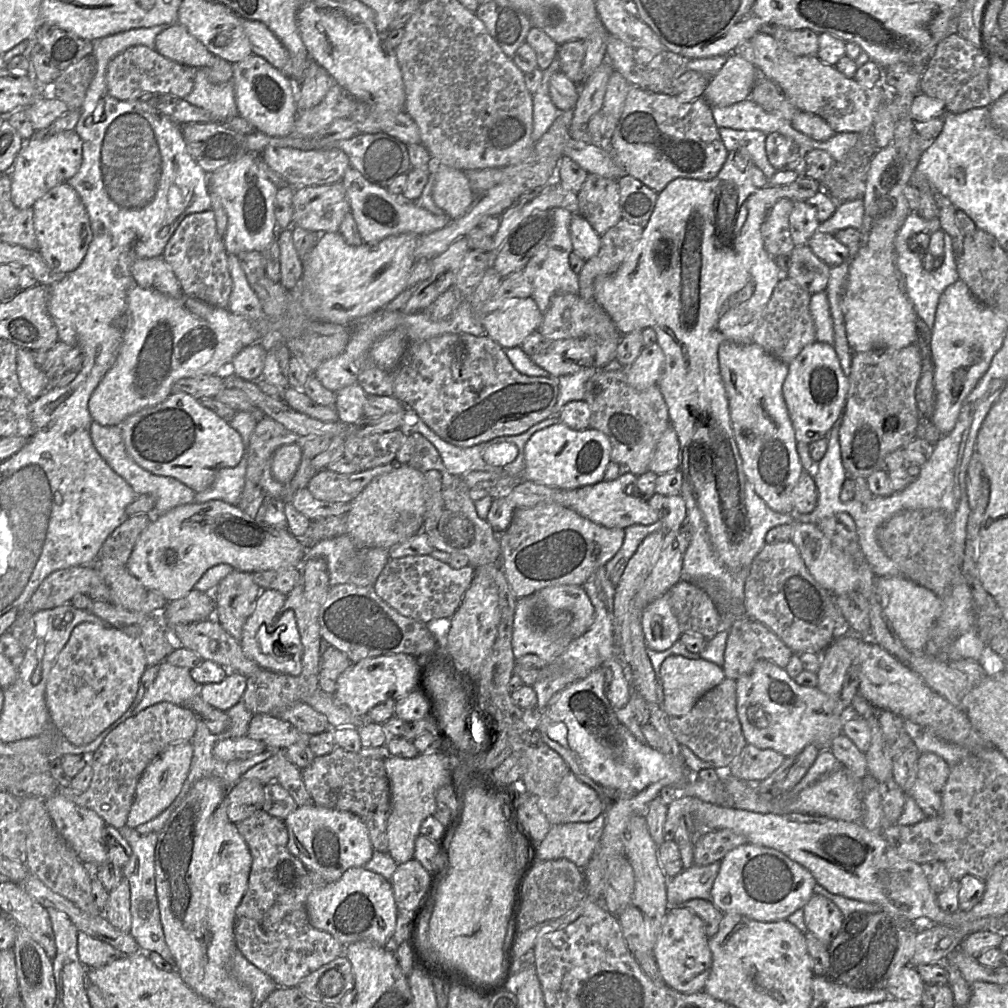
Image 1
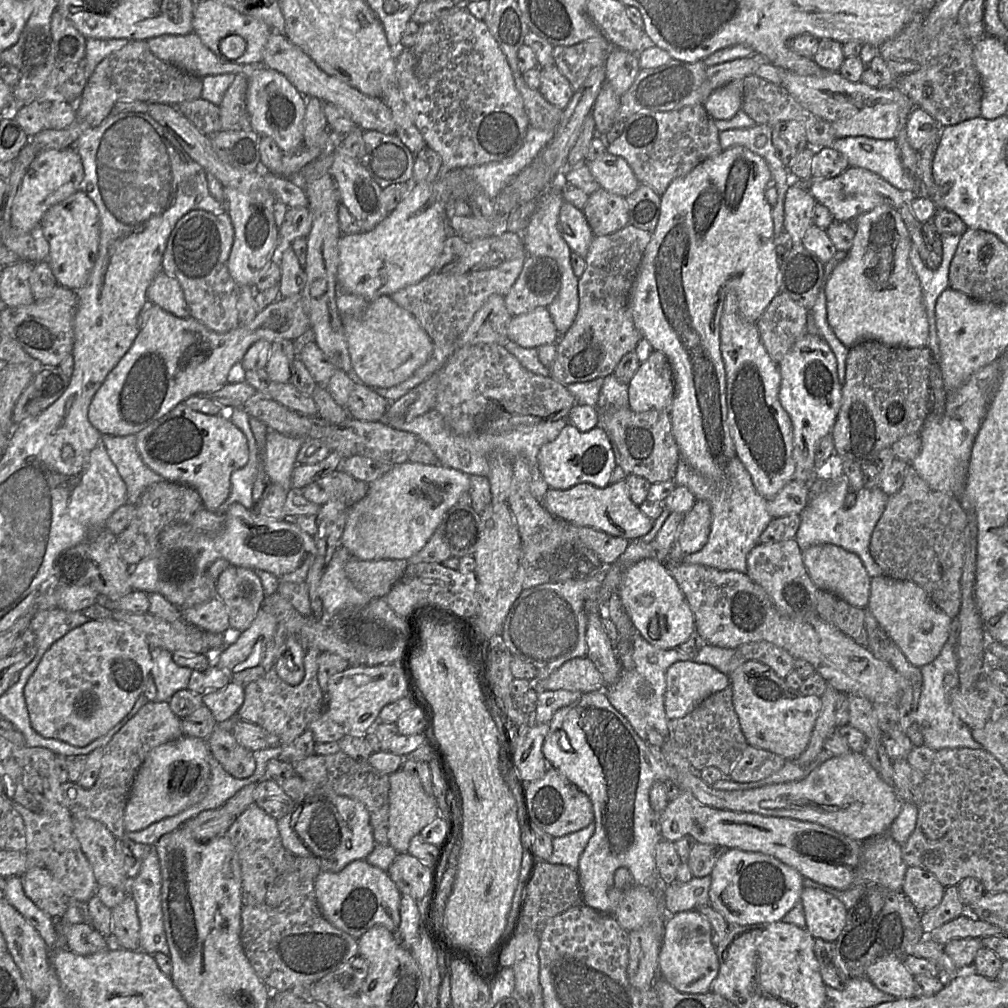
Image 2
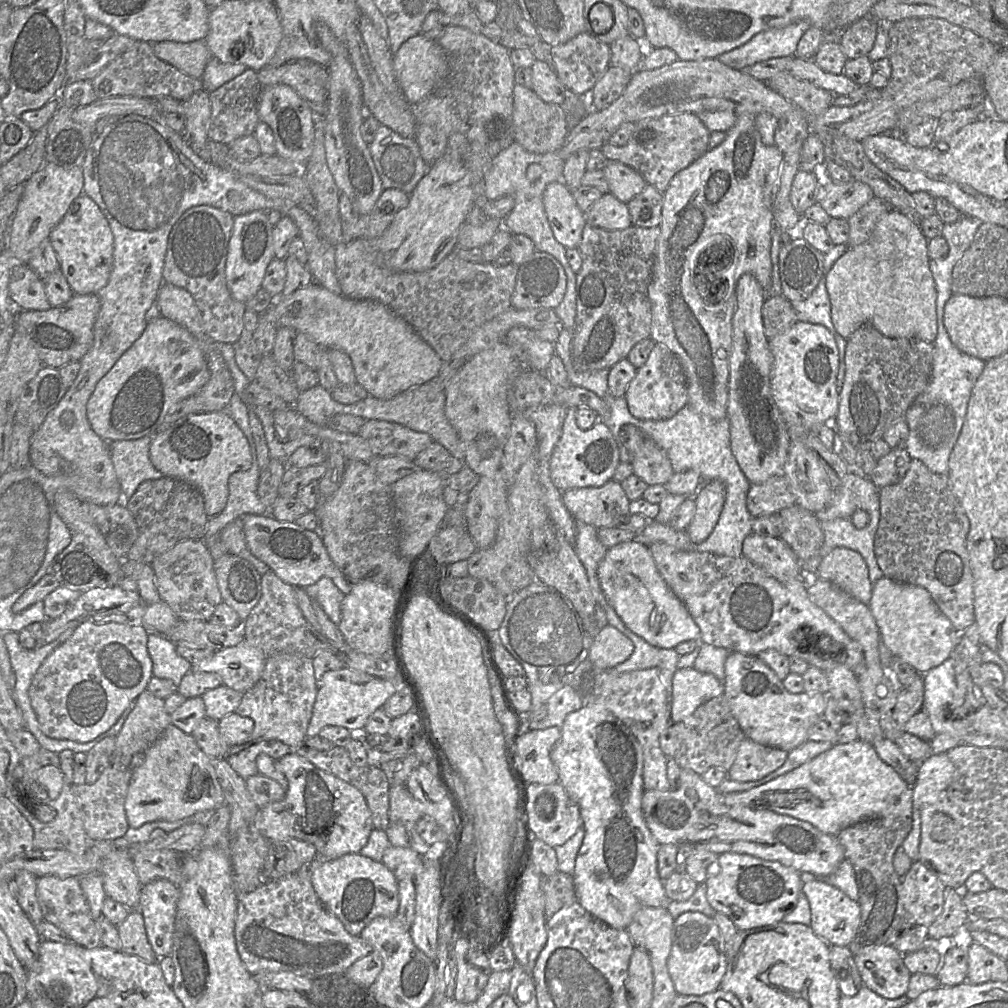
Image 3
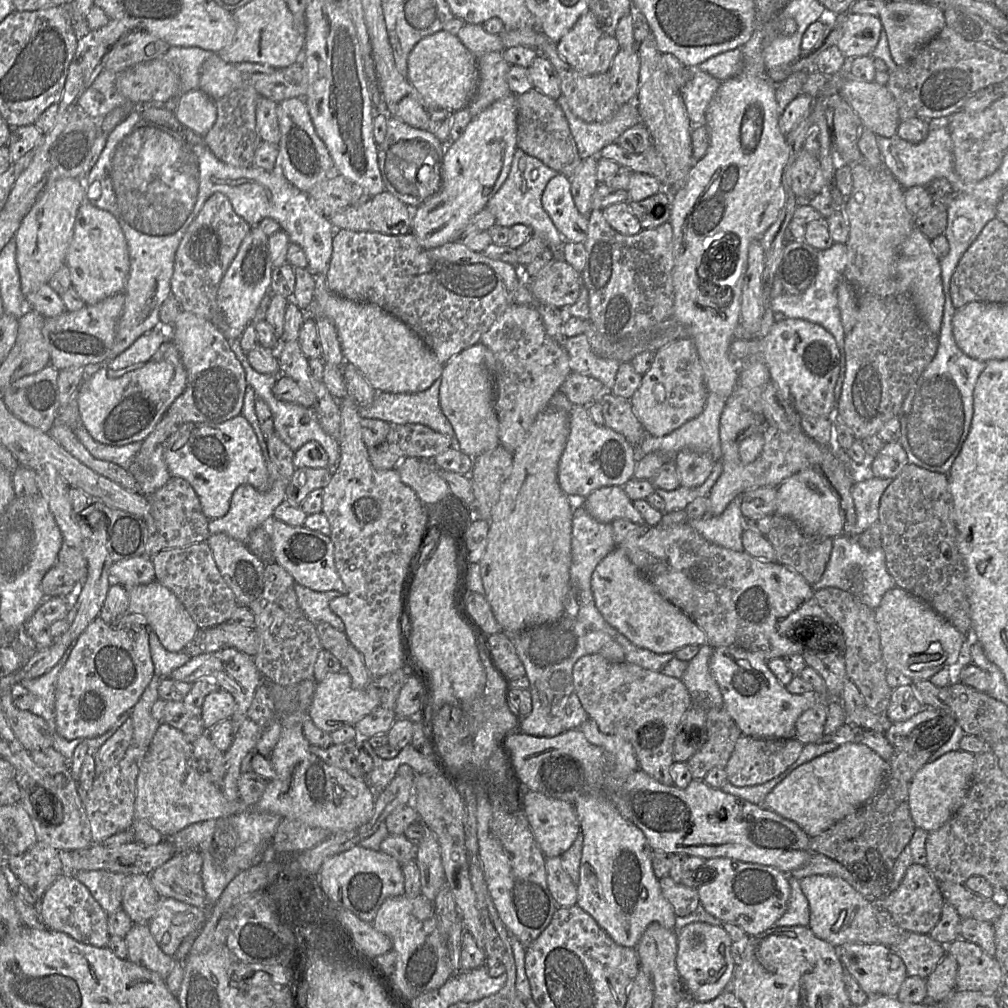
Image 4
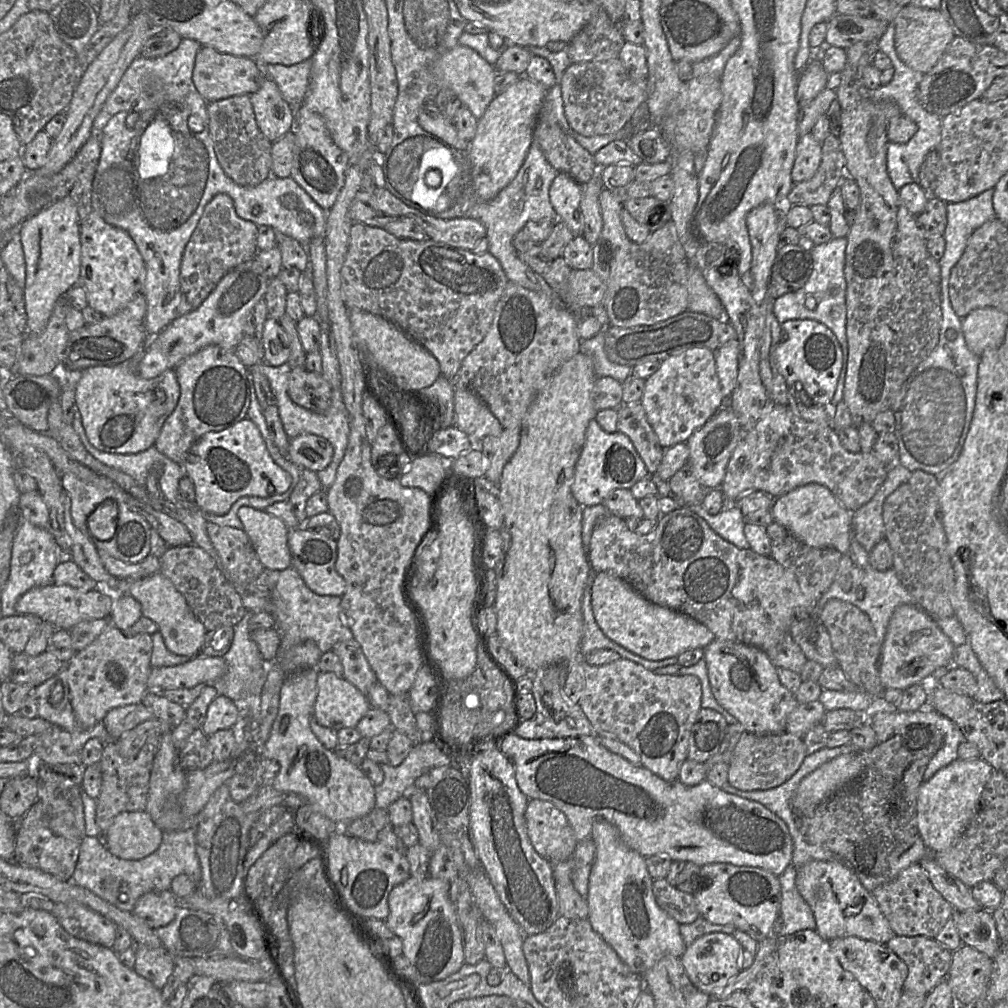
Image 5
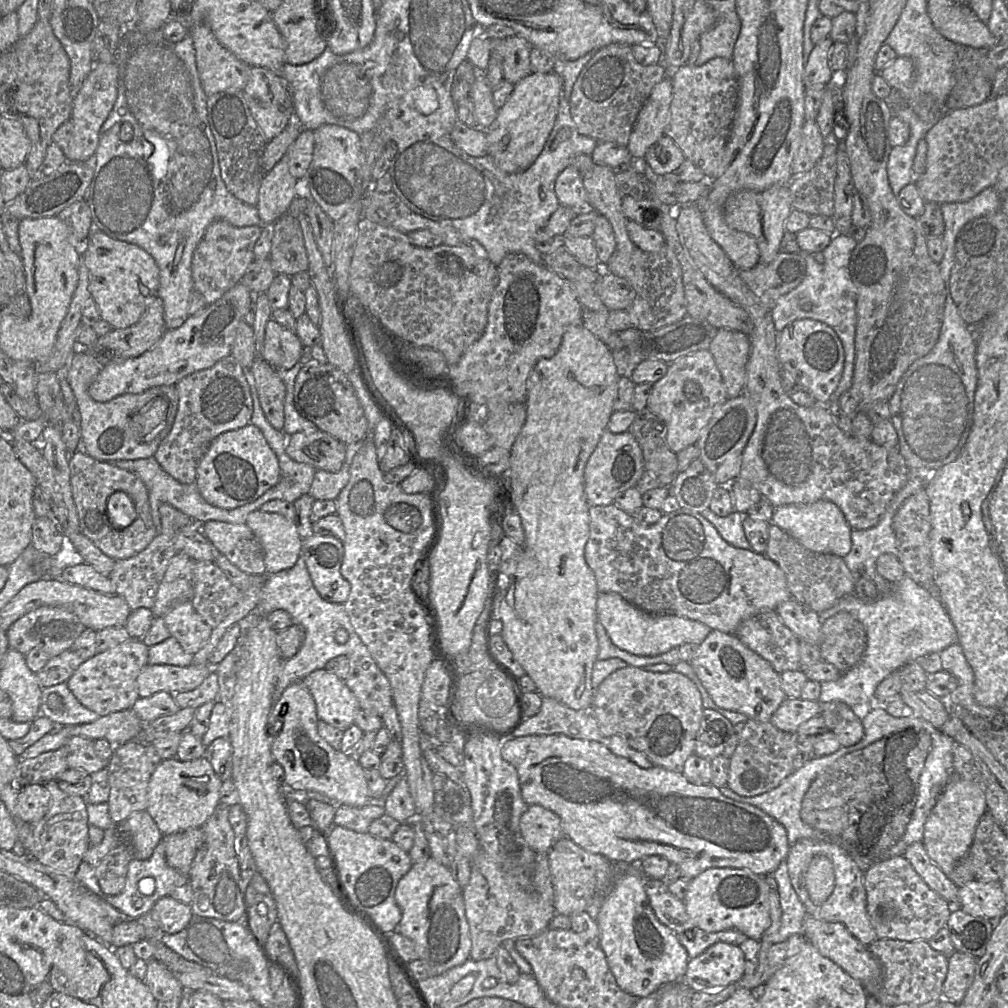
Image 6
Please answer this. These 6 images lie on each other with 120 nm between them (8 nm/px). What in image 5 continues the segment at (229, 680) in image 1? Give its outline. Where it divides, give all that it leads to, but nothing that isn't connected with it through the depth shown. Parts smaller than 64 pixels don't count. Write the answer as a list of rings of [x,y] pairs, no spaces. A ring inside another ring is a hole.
[[[217,695],[208,706],[201,728],[209,737],[218,730],[233,728],[238,718],[238,705],[224,695]]]

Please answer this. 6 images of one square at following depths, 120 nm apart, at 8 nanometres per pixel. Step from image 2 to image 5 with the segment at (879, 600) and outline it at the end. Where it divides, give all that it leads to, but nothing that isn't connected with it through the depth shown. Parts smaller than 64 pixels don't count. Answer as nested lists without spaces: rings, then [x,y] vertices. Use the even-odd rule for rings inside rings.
[[[902,604],[893,612],[887,626],[881,646],[879,672],[884,688],[905,690],[912,685],[926,683],[931,674],[942,666],[952,665],[955,646],[949,637],[941,630],[936,620],[915,604]]]

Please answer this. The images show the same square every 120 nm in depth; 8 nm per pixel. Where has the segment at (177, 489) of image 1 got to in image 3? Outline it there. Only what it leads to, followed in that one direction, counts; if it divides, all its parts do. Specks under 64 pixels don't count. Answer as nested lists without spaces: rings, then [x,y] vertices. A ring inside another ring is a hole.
[[[144,436],[134,440],[116,440],[109,444],[122,499],[130,498],[142,482],[164,476],[151,462],[149,450],[152,440],[153,436]]]

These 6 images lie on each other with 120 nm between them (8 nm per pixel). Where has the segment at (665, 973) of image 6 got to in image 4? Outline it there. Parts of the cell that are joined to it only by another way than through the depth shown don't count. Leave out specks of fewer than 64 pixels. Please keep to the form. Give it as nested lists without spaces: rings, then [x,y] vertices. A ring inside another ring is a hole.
[[[591,792],[575,802],[584,836],[577,885],[577,905],[588,913],[618,945],[636,948],[646,928],[657,922],[675,929],[676,915],[655,876],[651,848],[644,833],[624,818],[602,792]]]

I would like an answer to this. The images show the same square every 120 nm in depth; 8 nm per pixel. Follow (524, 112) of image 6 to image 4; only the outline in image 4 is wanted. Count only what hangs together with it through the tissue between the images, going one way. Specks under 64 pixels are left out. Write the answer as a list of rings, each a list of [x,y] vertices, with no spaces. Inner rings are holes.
[[[510,93],[472,119],[465,133],[444,149],[437,192],[411,212],[411,232],[424,249],[460,239],[466,226],[507,179],[517,147],[517,95]]]

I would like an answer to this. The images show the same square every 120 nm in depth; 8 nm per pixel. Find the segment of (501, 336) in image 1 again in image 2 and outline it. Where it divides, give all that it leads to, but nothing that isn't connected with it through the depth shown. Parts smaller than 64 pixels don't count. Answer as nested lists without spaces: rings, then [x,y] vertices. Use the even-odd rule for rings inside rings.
[[[546,307],[513,316],[507,329],[507,338],[524,348],[556,344],[560,335]]]

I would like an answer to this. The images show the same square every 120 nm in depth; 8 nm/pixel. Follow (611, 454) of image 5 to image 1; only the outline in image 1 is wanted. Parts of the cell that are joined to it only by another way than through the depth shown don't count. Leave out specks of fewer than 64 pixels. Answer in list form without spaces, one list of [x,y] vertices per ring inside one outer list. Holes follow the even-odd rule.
[[[562,422],[553,424],[534,433],[526,442],[524,449],[525,467],[520,478],[501,477],[495,488],[512,488],[519,481],[533,481],[561,489],[575,489],[593,485],[604,480],[607,465],[611,462],[611,450],[610,440],[597,429],[589,427],[584,430],[574,430]]]

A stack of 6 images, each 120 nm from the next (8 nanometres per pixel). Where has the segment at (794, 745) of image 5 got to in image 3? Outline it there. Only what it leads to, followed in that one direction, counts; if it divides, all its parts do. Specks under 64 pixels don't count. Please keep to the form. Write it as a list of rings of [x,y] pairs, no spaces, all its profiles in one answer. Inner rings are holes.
[[[746,737],[727,771],[727,778],[738,782],[760,780],[781,767],[788,754],[786,750],[765,746]]]

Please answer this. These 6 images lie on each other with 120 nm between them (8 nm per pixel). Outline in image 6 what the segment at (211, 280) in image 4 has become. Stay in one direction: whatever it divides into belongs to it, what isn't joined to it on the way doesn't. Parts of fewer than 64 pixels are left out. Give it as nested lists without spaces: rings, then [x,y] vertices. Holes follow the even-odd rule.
[[[215,220],[208,225],[192,257],[194,290],[189,297],[189,315],[201,312],[240,282],[248,266],[254,261],[253,249],[261,231],[262,227],[259,225],[236,227],[226,220]]]

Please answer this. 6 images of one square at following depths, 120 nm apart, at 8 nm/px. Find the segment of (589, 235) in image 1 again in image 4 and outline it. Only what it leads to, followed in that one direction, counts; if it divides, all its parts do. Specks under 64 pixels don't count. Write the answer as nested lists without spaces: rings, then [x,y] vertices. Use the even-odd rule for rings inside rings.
[[[558,174],[549,180],[542,194],[542,206],[565,241],[585,241],[589,219],[575,206],[568,177]]]

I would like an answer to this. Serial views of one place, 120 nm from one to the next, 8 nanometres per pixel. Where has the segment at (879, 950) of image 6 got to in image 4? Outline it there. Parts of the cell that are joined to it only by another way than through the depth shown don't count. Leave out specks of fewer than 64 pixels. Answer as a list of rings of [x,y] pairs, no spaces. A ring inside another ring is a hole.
[[[903,933],[892,947],[889,947],[904,962],[907,976],[924,979],[933,973],[947,954],[947,947],[933,940],[928,934]]]

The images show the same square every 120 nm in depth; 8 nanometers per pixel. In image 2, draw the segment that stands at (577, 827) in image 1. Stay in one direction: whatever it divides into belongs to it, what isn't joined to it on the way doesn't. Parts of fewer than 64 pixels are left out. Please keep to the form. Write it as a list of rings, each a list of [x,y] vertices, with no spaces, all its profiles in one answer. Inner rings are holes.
[[[594,821],[587,827],[561,837],[553,838],[553,852],[547,862],[566,865],[573,870],[579,866],[579,858],[594,834]]]

